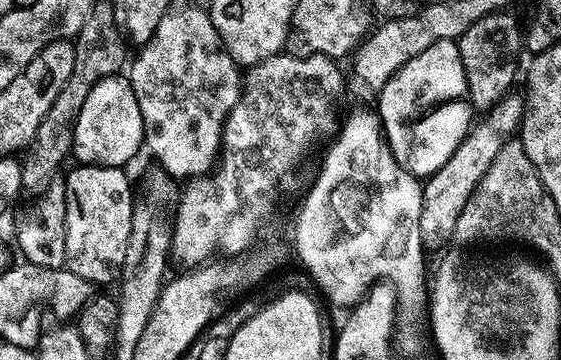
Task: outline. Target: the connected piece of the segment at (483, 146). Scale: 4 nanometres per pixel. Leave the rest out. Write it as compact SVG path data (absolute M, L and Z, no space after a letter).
M521 95L502 96L471 123L470 131L460 142L460 146L456 146L452 158L448 158L448 162L444 162L440 170L425 177L420 206L420 234L424 249L438 248L446 239L449 241L453 237L460 210L464 210L472 190L492 164L492 158L496 158L496 154L500 154L502 147L519 131L525 109L526 101Z

